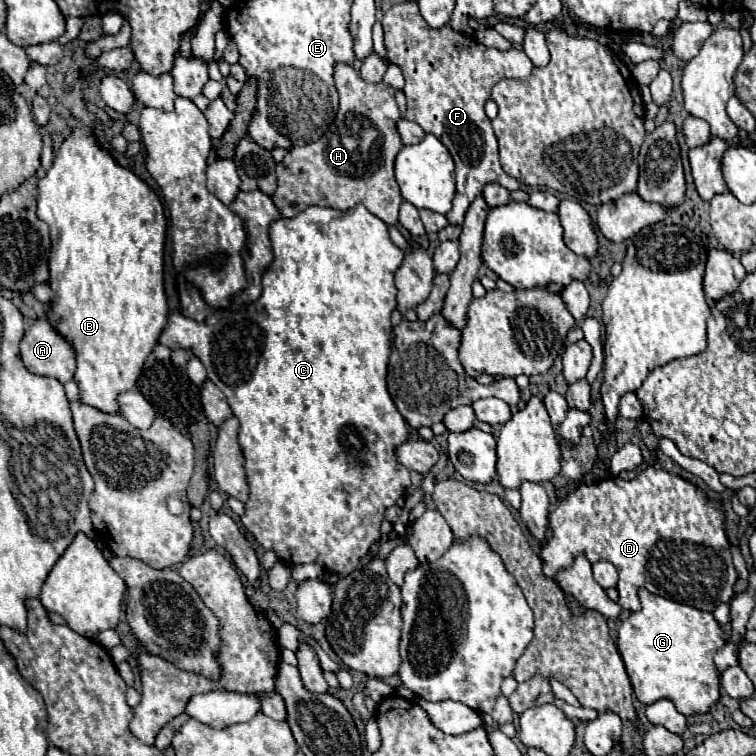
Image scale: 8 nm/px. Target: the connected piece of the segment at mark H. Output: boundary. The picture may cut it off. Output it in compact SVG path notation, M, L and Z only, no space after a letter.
M336 64L334 66L334 80L336 90L340 94L340 110L334 120L334 130L326 132L320 140L306 144L306 146L294 146L286 152L286 158L276 166L278 174L278 188L272 194L274 204L278 206L280 214L286 218L298 216L298 212L304 212L310 206L326 206L340 212L346 212L354 208L356 204L366 204L366 208L376 214L386 224L398 224L398 210L404 202L398 182L394 178L394 158L404 146L396 122L400 118L400 110L394 100L394 90L380 84L366 84L354 68L348 64Z

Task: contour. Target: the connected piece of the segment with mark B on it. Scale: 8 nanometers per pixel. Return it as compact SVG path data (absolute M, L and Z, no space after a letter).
M72 130L64 140L46 178L38 182L38 218L50 228L50 288L54 300L46 310L50 326L74 348L80 402L106 414L120 414L118 396L134 390L142 366L158 336L166 328L168 302L164 296L162 256L166 218L158 196L136 174L122 168L108 156L88 130Z

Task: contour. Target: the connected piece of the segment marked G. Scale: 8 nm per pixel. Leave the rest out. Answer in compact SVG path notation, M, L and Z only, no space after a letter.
M640 588L638 596L642 602L642 610L622 620L622 626L618 630L618 650L624 660L636 698L646 706L654 704L656 700L668 698L674 702L676 710L684 716L708 712L720 698L720 680L712 662L718 646L724 644L724 634L720 630L720 624L714 620L710 612L702 612L692 606L678 604L674 600L666 600L662 596L648 592L646 588Z

